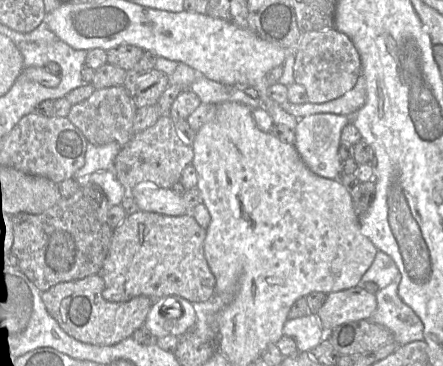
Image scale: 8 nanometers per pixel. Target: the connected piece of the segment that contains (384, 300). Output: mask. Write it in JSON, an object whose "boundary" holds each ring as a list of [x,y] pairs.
{"boundary":[[[399,273],[386,287],[376,293],[377,308],[370,319],[387,327],[394,336],[394,342],[404,345],[424,340],[424,324],[414,310],[400,298],[398,287]]]}

